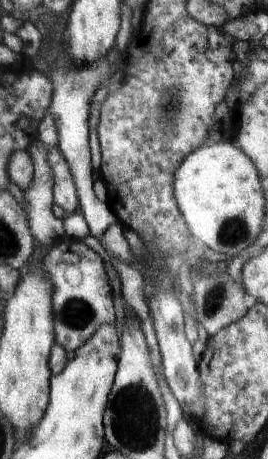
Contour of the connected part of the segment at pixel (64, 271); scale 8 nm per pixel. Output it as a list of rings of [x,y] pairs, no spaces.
[[[72,238],[58,241],[42,262],[51,282],[51,306],[54,308],[55,342],[67,352],[76,351],[94,335],[102,324],[114,325],[116,311],[112,302],[112,287],[100,256]]]

